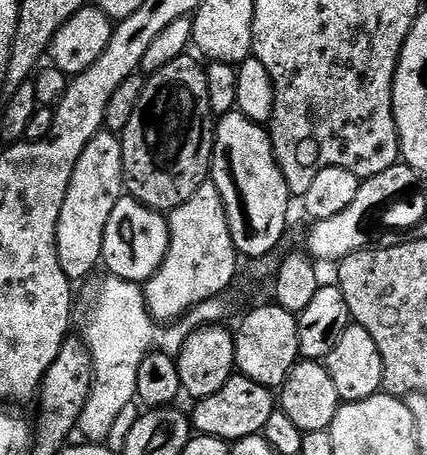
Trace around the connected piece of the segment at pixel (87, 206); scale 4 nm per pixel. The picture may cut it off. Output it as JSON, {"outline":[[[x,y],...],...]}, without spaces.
{"outline":[[[100,129],[85,145],[77,165],[73,169],[73,177],[69,181],[67,196],[59,214],[57,225],[57,257],[61,261],[61,269],[65,269],[65,277],[72,281],[86,280],[91,270],[100,266],[103,257],[103,234],[109,221],[109,213],[113,213],[113,205],[125,191],[123,177],[123,144],[118,134],[110,135],[107,129]]]}

